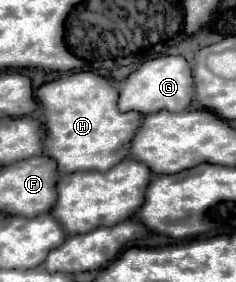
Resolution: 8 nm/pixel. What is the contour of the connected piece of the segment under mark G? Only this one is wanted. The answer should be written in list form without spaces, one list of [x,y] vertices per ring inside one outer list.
[[[167,55],[145,61],[119,87],[119,109],[139,111],[143,115],[157,111],[185,111],[193,101],[193,73],[191,65],[181,55]]]

